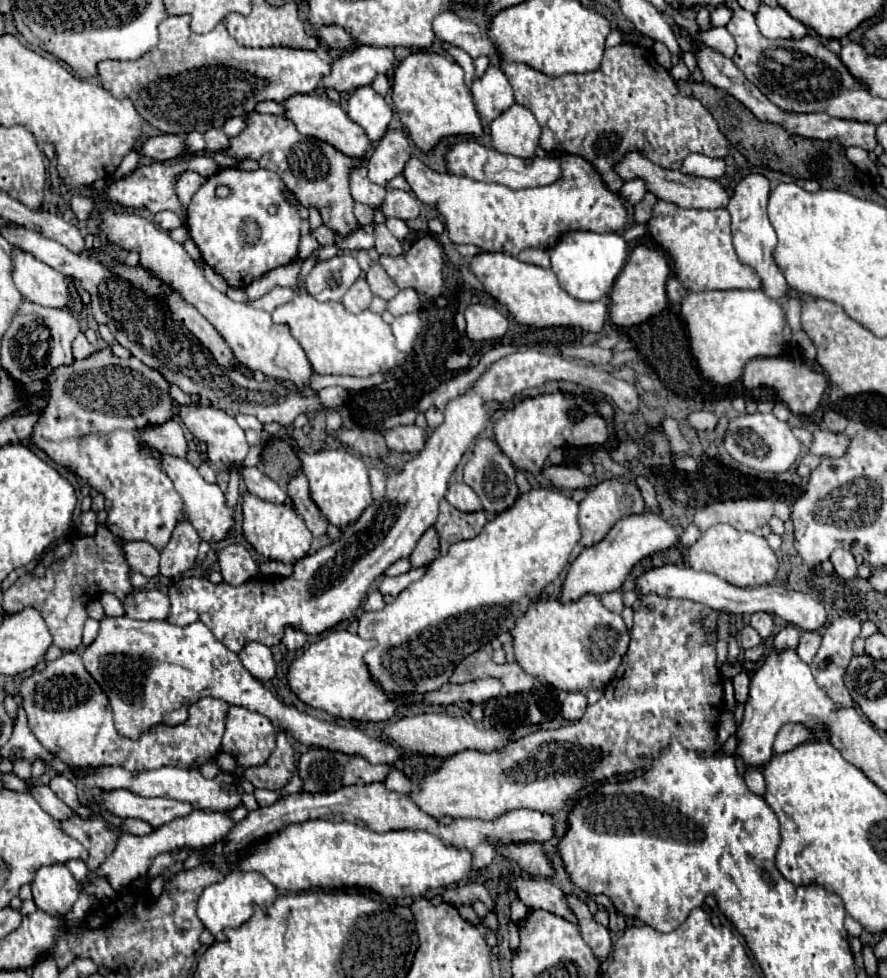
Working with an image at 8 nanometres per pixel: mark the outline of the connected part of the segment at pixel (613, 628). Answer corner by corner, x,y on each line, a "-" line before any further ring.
584,595
582,599
572,601
572,603
562,603
560,599
540,599
540,601
532,603
532,605
528,607
528,613
526,613
524,617
520,617
520,621
516,621
516,625
514,625
514,629
512,629
512,637
514,637
514,653
516,653
518,665
520,665
528,675
542,677
542,679
546,679
550,685
554,685
554,687
560,689
560,691
588,691
588,689
594,689
594,687
604,687
604,685
614,677
614,673
616,673
616,669
618,669
618,665
620,665
624,653
628,651
628,641
630,641
630,633
628,633
624,621
622,621
622,617
616,615
616,613
612,613
612,611
608,611
608,609
600,603
600,597
594,597
594,595

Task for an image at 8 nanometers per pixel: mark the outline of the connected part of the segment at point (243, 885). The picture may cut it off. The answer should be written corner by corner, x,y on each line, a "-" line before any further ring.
230,871
222,881
206,887
198,899
198,917
206,925
206,929
218,939
226,941
224,929
226,927
240,927
244,921
248,921
254,915
254,907
262,907
264,911
276,901
278,893
276,887
256,871

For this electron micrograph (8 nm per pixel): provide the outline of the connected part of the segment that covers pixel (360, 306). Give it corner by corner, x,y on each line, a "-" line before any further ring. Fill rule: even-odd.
358,279
358,281
348,289
348,293
344,295
342,305
344,305
344,309
350,311
350,313
360,313
360,311
368,309
370,301
372,301
372,291
368,289
368,283
366,283
364,279

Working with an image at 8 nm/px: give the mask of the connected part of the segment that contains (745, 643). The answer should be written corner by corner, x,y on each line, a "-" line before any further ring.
746,625
740,633
740,643
744,649
752,649
752,647
758,647
762,643
762,637
750,625

